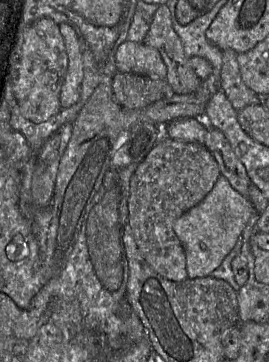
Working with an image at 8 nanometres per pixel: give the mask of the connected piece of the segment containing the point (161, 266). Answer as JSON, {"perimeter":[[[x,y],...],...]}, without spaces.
{"perimeter":[[[168,137],[157,141],[133,174],[128,199],[129,226],[143,258],[163,278],[172,282],[188,279],[185,251],[173,224],[211,191],[220,175],[215,159],[204,145]]]}

